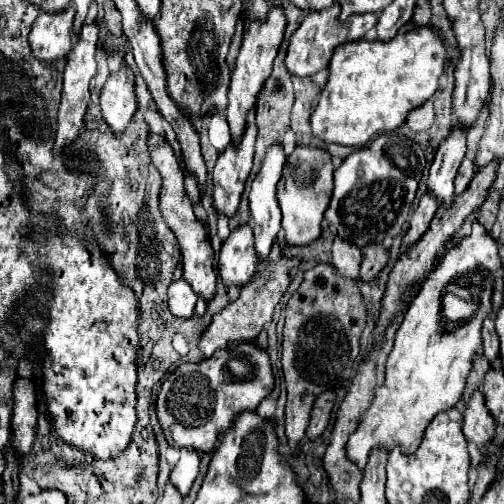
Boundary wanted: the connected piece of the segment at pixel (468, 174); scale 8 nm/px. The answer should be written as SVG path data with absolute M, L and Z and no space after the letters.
M464 158L462 164L460 164L460 168L458 168L456 180L454 180L454 192L456 192L456 194L458 194L458 192L464 192L464 188L466 188L468 182L472 180L472 176L474 176L474 164L472 164L468 158Z

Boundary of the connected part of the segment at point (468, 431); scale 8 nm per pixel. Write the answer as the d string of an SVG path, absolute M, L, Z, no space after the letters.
M474 392L470 402L466 404L462 430L464 430L466 440L474 442L478 448L492 444L494 434L496 434L496 422L492 420L488 408L484 406L482 392Z

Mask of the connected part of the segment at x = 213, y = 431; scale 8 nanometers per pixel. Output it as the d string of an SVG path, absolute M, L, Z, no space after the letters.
M240 342L226 350L216 350L210 358L198 364L180 364L164 382L156 398L156 416L170 448L182 450L176 468L170 474L170 482L182 496L190 492L190 486L198 474L200 454L212 452L218 432L232 424L232 418L246 408L256 408L274 388L274 376L270 358L256 344Z

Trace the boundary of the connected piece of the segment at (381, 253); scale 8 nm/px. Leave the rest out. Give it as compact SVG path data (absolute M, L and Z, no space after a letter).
M370 244L368 248L362 250L362 268L360 268L360 280L372 282L382 268L386 266L390 254L382 244Z

